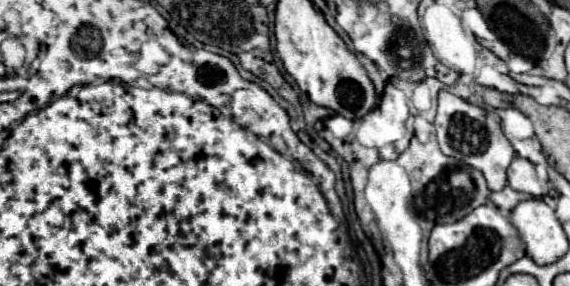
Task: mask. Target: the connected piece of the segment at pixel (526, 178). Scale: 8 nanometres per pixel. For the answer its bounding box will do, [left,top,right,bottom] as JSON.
[508,157,550,197]

